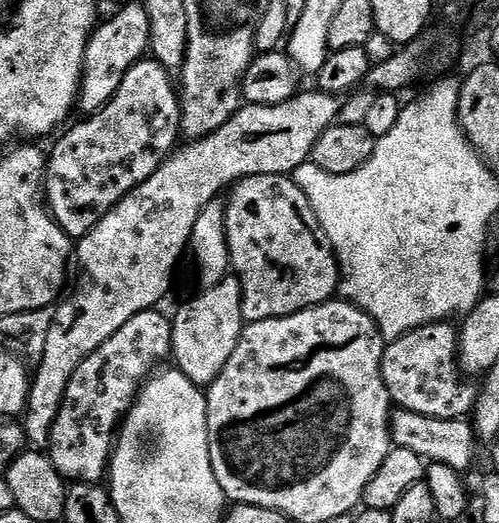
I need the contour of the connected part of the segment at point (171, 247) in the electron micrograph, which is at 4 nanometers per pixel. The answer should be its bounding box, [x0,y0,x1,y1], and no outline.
[22,92,342,448]

